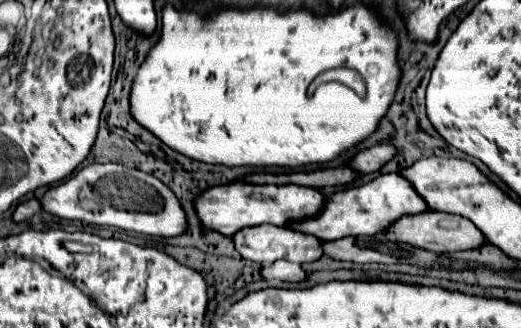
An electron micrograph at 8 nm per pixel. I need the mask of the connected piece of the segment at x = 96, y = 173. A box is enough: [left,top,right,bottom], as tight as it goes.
[42,164,188,238]

